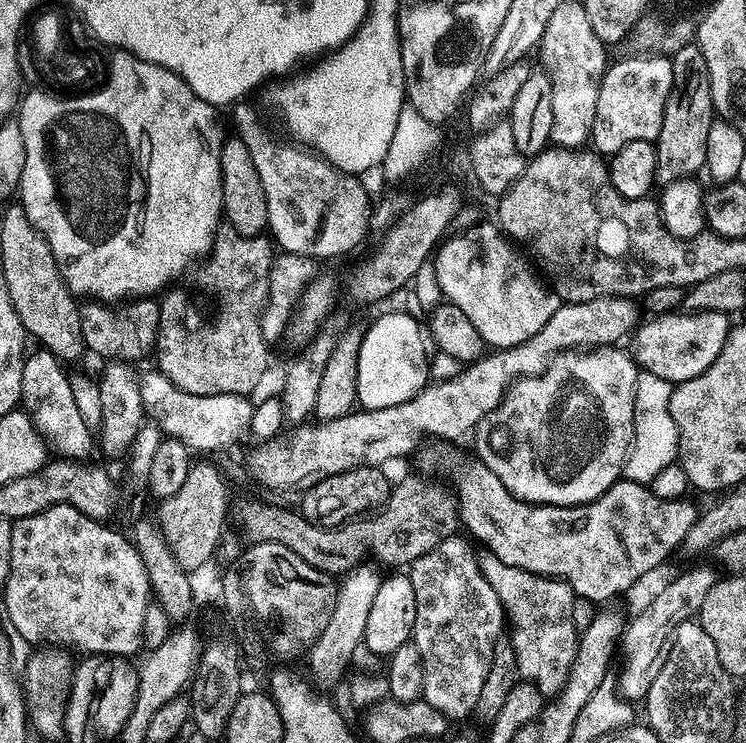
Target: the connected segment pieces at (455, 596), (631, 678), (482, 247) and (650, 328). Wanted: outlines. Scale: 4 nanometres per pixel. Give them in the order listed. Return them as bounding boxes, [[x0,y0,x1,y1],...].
[[406,535,506,722],[618,564,718,702],[433,223,562,349],[630,310,730,386]]

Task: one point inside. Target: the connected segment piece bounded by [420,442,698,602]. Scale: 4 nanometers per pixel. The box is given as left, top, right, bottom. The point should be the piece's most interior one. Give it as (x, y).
(602, 549)

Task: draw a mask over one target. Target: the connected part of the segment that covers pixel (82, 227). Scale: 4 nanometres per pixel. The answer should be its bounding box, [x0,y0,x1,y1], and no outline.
[18,50,226,302]

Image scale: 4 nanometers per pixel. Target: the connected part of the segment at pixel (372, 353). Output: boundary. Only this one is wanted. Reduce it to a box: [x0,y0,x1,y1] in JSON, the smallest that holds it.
[356,312,430,410]

